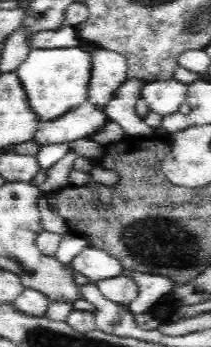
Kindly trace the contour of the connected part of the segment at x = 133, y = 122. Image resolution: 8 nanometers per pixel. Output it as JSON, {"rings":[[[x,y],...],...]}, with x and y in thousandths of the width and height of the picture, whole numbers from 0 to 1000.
{"rings":[[[597,228],[564,245],[536,285],[493,303],[521,349],[550,349],[597,378],[607,401],[735,392],[725,369],[687,357],[645,329],[640,303],[664,285],[668,254],[692,242],[673,228]]]}

